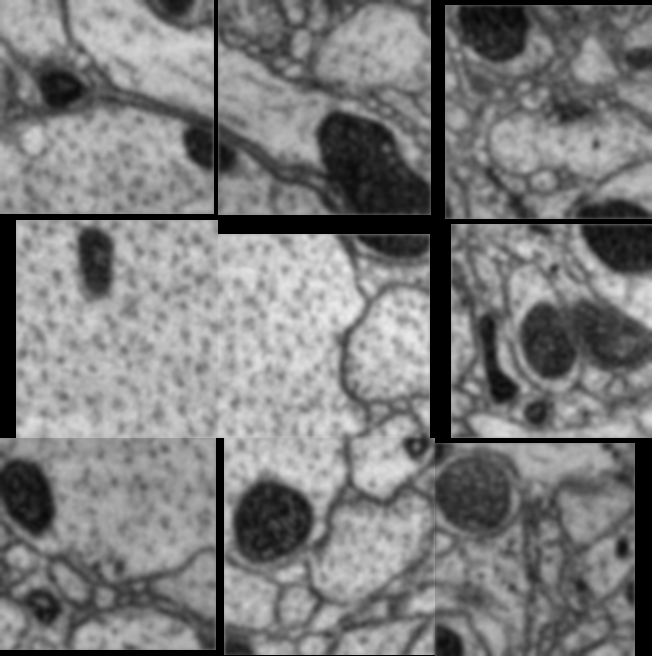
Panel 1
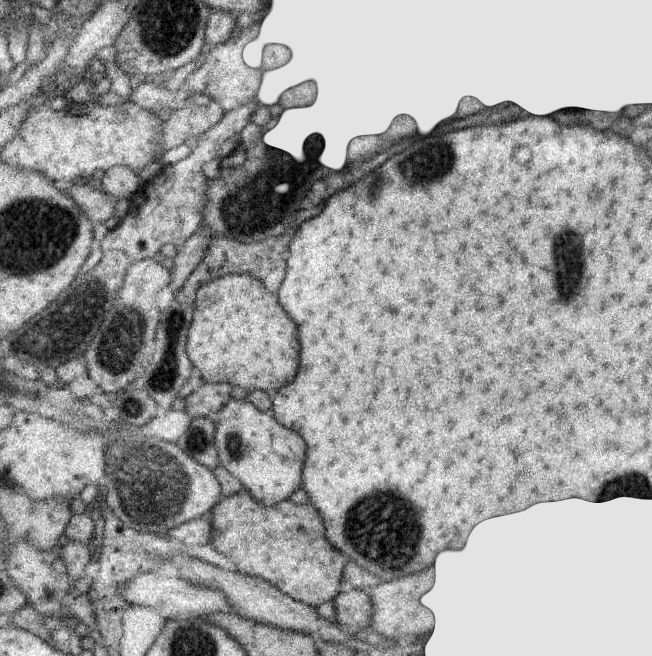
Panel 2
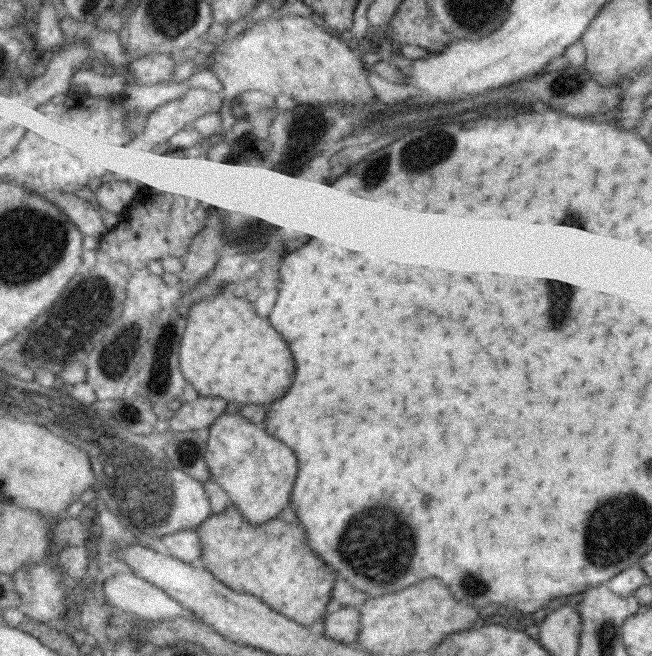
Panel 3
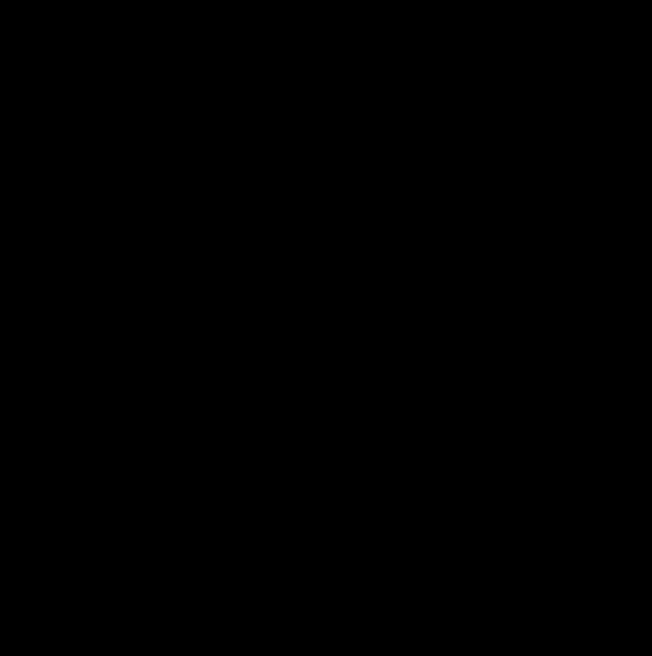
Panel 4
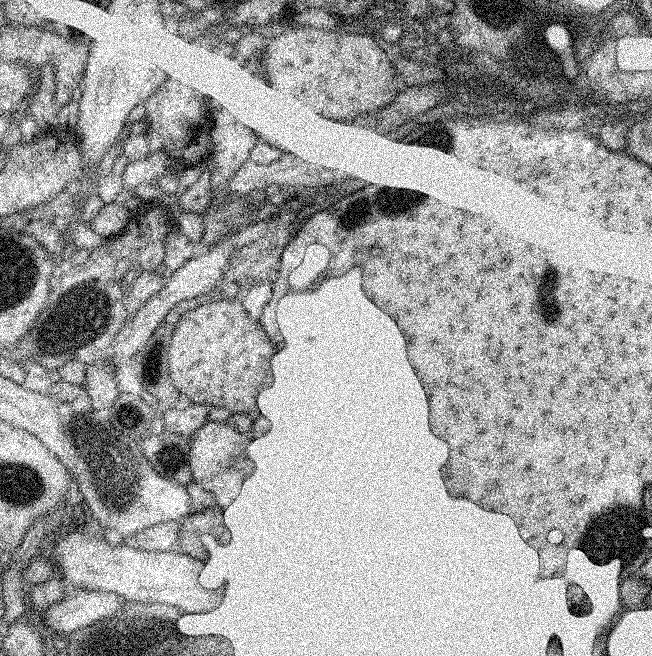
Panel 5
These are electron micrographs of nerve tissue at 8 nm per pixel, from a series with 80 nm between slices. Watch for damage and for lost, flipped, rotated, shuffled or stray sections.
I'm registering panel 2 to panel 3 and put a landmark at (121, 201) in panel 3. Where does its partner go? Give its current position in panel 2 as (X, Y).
(124, 190)

